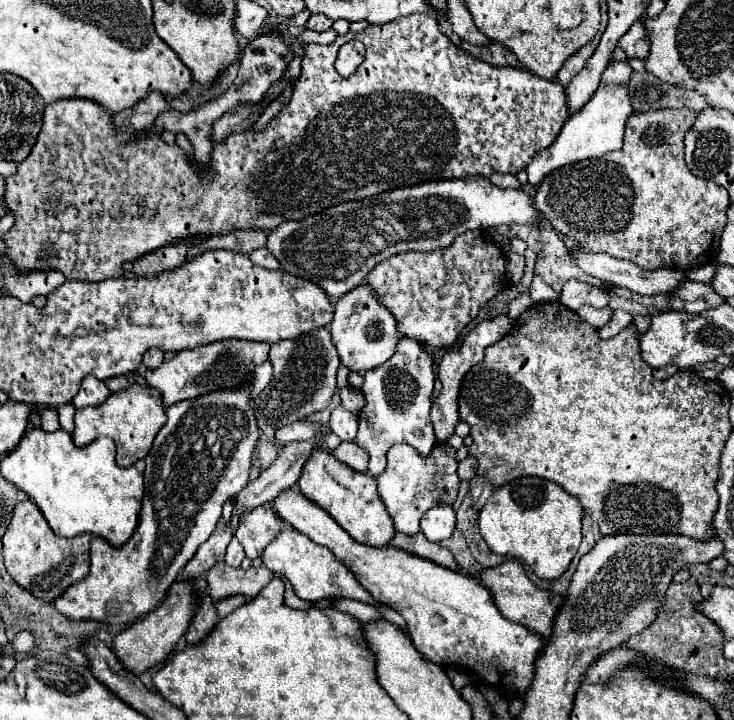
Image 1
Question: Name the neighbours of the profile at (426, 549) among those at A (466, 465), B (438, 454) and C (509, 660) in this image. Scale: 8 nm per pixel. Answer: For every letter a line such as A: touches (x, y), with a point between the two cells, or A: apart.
A: apart
B: touches (407, 533)
C: touches (424, 559)

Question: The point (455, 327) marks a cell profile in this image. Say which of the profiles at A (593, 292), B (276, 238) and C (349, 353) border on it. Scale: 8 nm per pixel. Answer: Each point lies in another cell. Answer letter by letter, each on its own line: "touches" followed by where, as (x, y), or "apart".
A: apart
B: touches (423, 250)
C: touches (385, 307)

